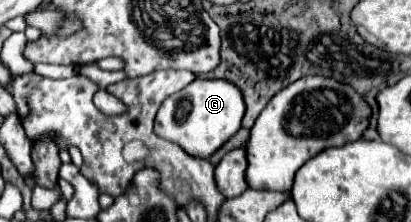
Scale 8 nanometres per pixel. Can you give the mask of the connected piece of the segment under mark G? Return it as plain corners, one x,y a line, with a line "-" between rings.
194,80
184,90
166,98
158,110
154,132
178,144
190,156
210,158
228,138
240,130
244,116
244,100
240,90
224,80

